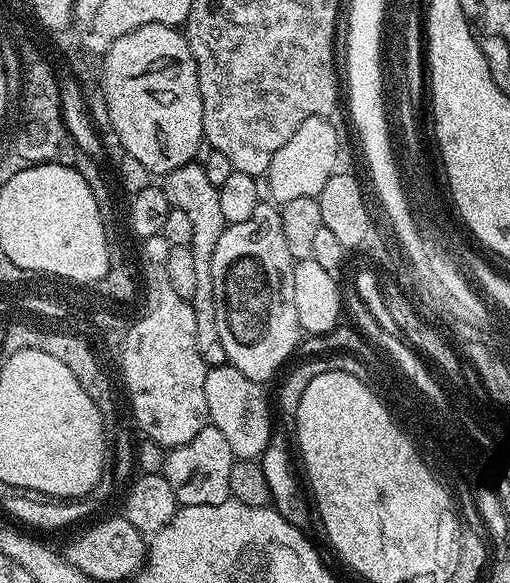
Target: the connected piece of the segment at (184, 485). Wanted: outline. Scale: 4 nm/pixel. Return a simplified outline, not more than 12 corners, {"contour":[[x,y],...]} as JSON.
{"contour":[[207,423],[167,452],[161,474],[179,506],[231,500],[235,460]]}

